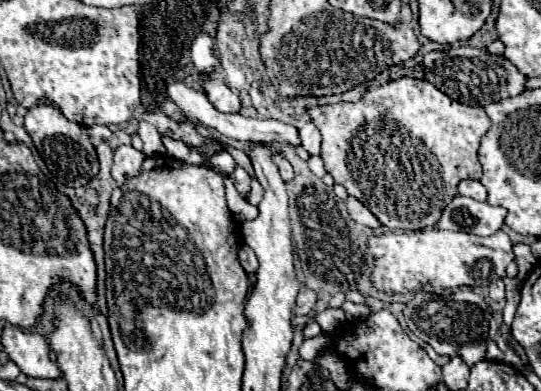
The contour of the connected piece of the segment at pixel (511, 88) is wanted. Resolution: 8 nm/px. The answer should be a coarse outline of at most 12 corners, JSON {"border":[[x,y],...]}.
{"border":[[451,47],[423,57],[425,79],[481,105],[525,91],[503,55]]}

